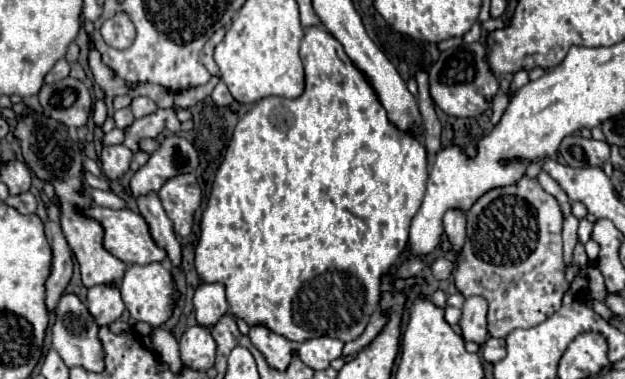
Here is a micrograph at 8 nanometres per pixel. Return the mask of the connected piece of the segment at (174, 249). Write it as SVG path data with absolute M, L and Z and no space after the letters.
M151 192L147 196L141 196L137 198L137 204L139 204L141 216L149 226L153 242L167 252L167 260L171 266L181 268L181 244L173 232L173 224L167 218L157 194Z

